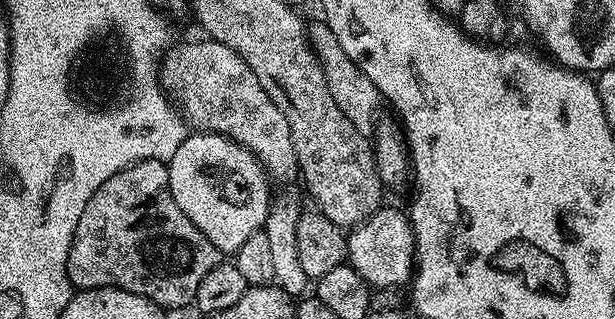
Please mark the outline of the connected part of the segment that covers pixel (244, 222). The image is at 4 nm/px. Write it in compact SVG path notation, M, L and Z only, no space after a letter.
M192 132L177 147L167 166L169 187L177 207L217 247L220 254L235 255L254 232L262 230L271 210L273 192L262 163L241 143L220 133Z

